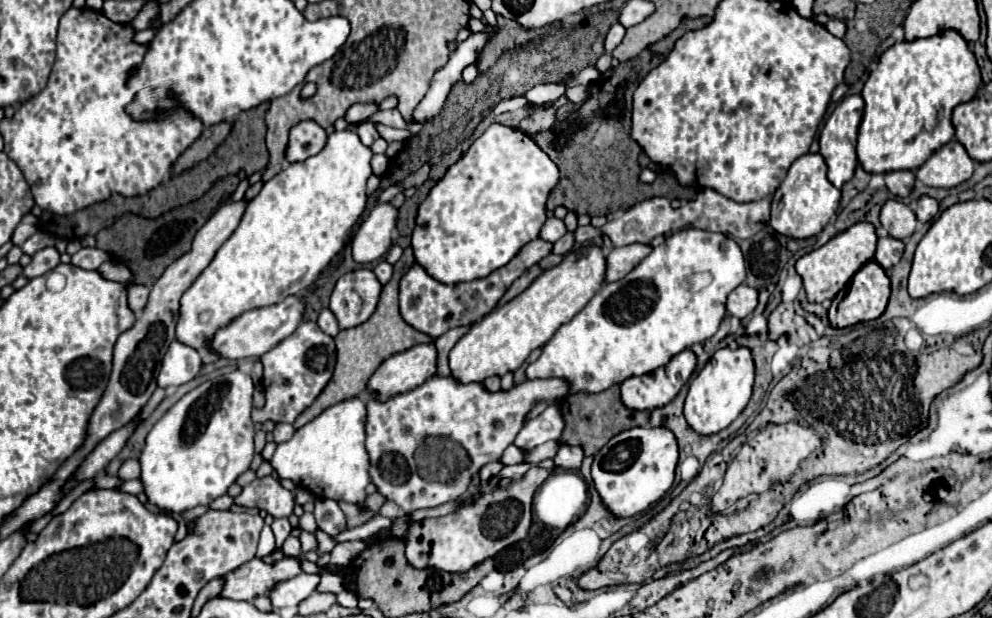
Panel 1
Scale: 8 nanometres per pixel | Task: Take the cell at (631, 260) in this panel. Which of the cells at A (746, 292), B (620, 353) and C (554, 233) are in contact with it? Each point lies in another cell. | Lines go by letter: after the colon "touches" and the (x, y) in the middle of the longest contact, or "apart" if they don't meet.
A: apart
B: touches (630, 271)
C: apart

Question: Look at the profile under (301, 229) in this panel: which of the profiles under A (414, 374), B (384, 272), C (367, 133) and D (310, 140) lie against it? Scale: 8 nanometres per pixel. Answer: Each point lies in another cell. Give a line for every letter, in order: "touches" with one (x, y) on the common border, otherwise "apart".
A: apart
B: apart
C: touches (360, 140)
D: touches (312, 155)

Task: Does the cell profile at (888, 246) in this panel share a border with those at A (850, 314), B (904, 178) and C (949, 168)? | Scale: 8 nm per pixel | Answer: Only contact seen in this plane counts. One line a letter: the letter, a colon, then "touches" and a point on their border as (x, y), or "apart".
A: touches (880, 265)
B: apart
C: apart

